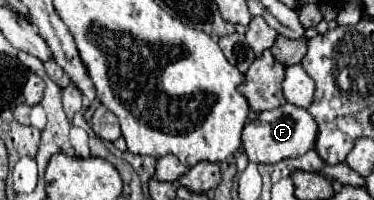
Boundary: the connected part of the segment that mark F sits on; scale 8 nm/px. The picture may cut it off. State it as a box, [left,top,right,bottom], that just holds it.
[242,102,318,164]

